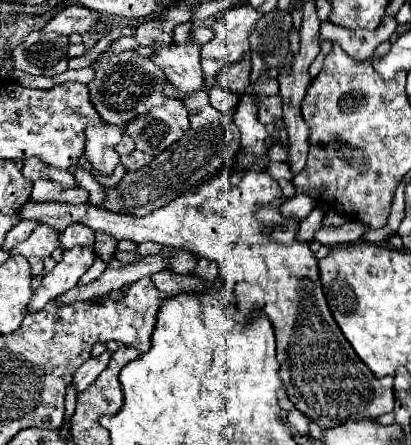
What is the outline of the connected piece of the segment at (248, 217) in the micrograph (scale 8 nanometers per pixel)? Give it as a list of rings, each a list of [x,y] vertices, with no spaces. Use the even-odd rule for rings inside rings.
[[[241,94],[239,106],[235,112],[235,126],[241,132],[241,148],[235,156],[235,164],[231,168],[219,170],[213,178],[199,184],[193,192],[185,192],[173,202],[157,208],[145,218],[125,216],[125,214],[113,214],[103,208],[95,208],[89,204],[57,204],[57,202],[27,202],[19,208],[21,220],[37,220],[39,224],[45,224],[53,228],[55,232],[63,232],[71,224],[85,224],[95,232],[105,232],[113,236],[115,240],[131,240],[131,242],[159,242],[163,246],[175,246],[183,248],[187,252],[193,252],[197,256],[203,256],[207,260],[215,260],[219,264],[219,274],[227,280],[227,284],[235,290],[237,296],[237,308],[241,314],[249,314],[253,306],[261,308],[267,318],[271,320],[275,328],[277,338],[277,360],[281,362],[281,380],[287,388],[289,400],[295,404],[297,410],[301,410],[311,422],[315,422],[321,428],[331,428],[337,424],[343,424],[347,420],[363,420],[363,418],[377,418],[381,414],[393,412],[393,378],[375,378],[373,372],[359,360],[359,356],[353,352],[351,344],[345,340],[343,332],[339,330],[337,322],[331,316],[331,310],[327,306],[321,280],[319,280],[319,266],[317,258],[311,252],[307,242],[297,240],[299,232],[299,220],[293,216],[283,216],[281,206],[285,202],[285,196],[271,174],[267,174],[269,156],[267,156],[267,128],[257,118],[257,96],[255,94]],[[241,176],[241,182],[233,188],[229,188],[225,194],[221,194],[221,182],[227,182],[227,178]]]

